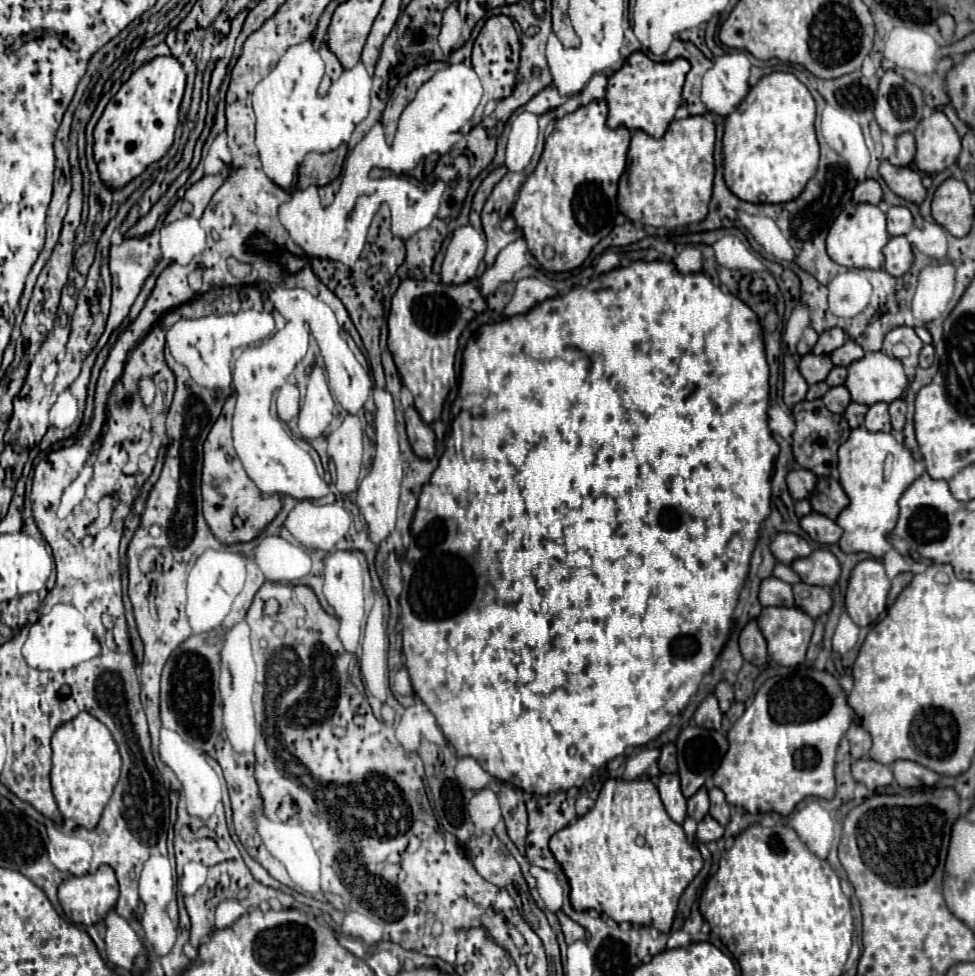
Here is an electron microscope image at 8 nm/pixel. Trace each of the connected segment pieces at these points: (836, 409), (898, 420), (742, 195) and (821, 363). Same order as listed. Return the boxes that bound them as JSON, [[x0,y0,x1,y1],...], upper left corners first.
[[822,386,850,414],[888,398,906,430],[724,72,818,204],[800,354,834,386]]

